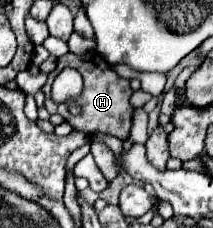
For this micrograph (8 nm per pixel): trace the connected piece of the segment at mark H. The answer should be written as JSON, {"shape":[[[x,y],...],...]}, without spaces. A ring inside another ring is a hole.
{"shape":[[[72,52],[64,54],[58,58],[56,62],[56,68],[48,74],[48,80],[46,84],[42,86],[42,92],[46,96],[46,110],[50,114],[62,114],[64,120],[78,132],[84,132],[84,134],[98,134],[98,132],[104,132],[104,134],[112,134],[112,136],[118,136],[120,140],[126,140],[128,138],[128,132],[130,132],[130,124],[132,124],[132,104],[130,104],[130,96],[132,96],[132,88],[130,88],[130,80],[126,78],[120,78],[110,66],[108,62],[96,52],[86,52],[82,56],[76,56]],[[60,68],[76,68],[82,78],[84,78],[84,90],[80,94],[80,98],[74,100],[74,104],[80,108],[78,114],[72,114],[68,112],[68,104],[56,104],[50,100],[50,82],[54,80],[54,76],[60,72]]]}

